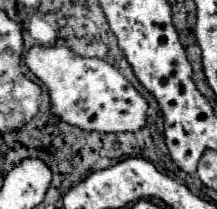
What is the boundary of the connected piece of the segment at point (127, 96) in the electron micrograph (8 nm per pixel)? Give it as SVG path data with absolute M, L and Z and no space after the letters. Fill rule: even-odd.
M34 46L26 54L26 64L48 86L52 112L60 114L64 122L72 126L80 126L82 130L96 130L96 132L136 132L140 130L140 126L144 126L148 102L136 92L136 88L114 66L106 66L104 62L94 60L94 58L80 58L72 50L62 48L62 46L60 48Z

